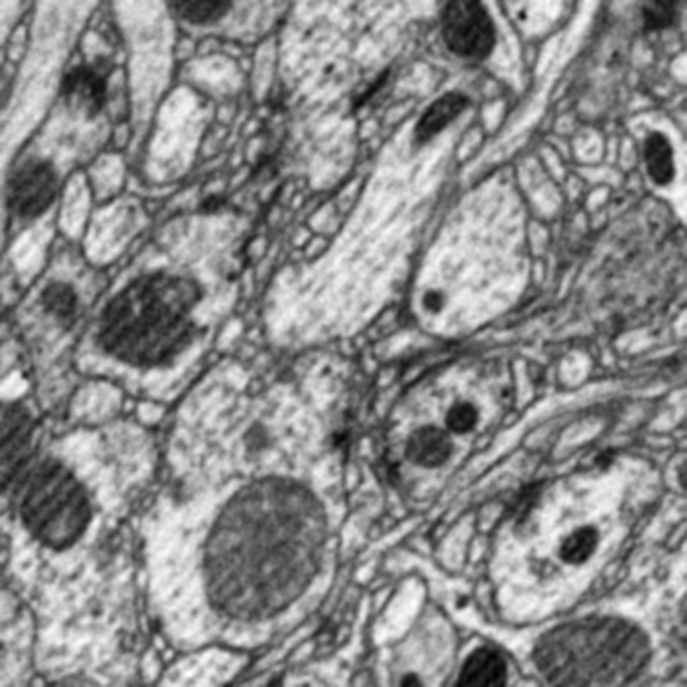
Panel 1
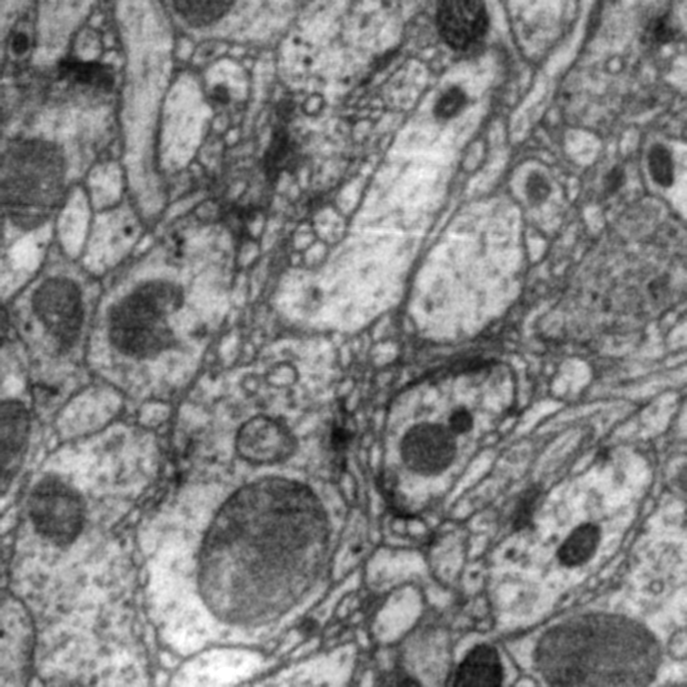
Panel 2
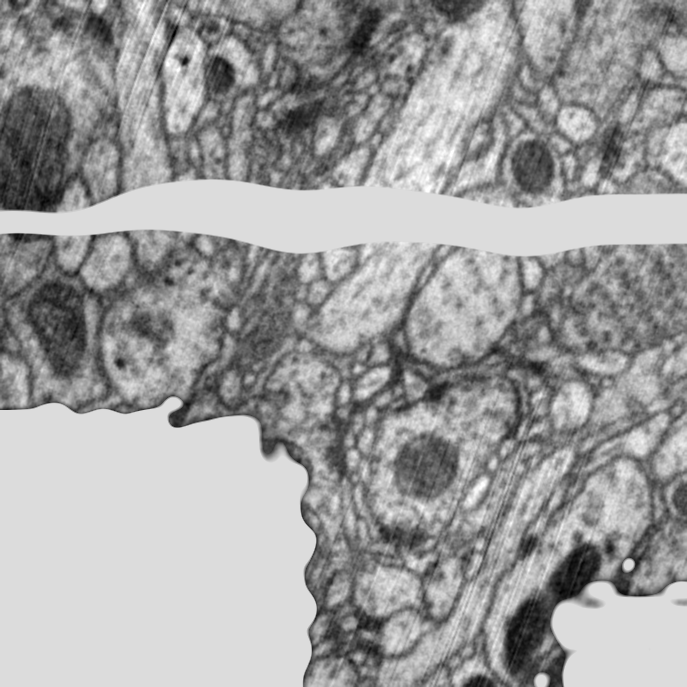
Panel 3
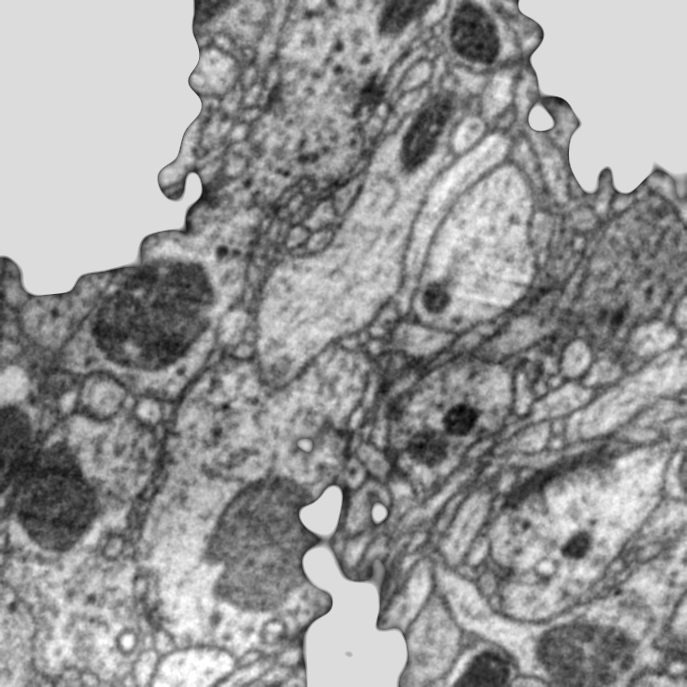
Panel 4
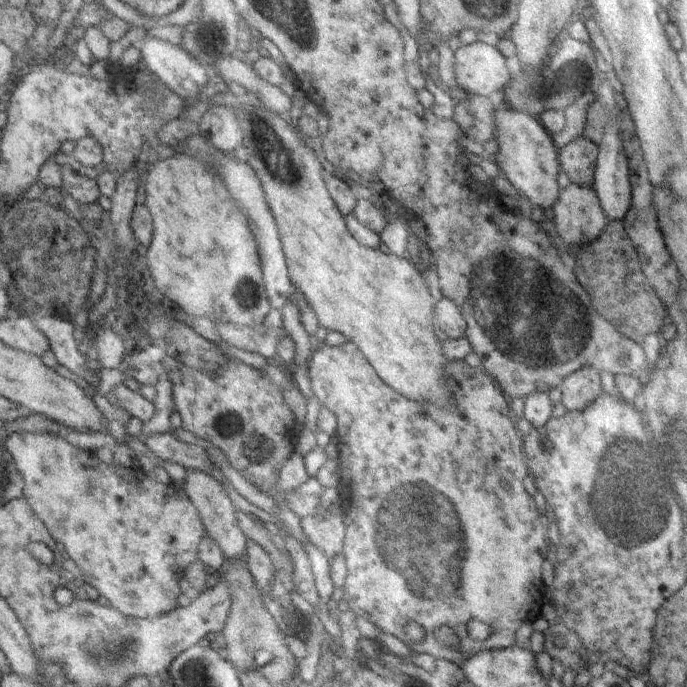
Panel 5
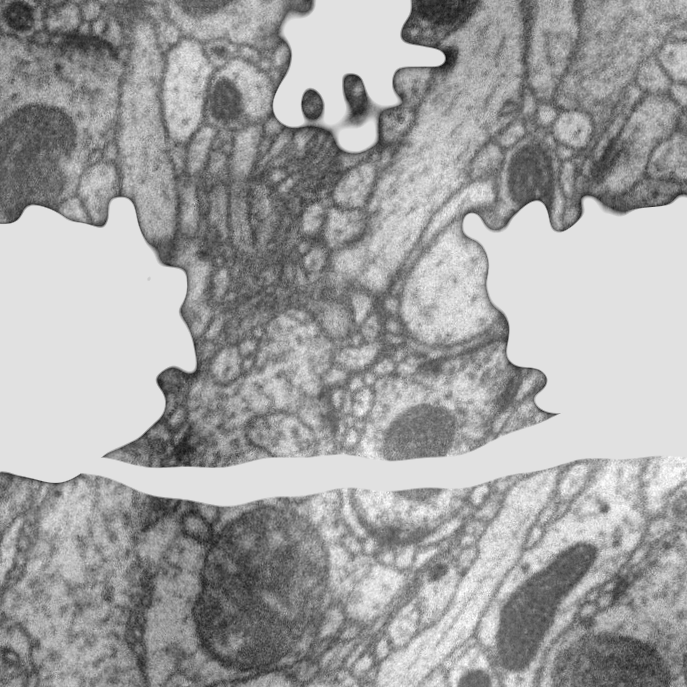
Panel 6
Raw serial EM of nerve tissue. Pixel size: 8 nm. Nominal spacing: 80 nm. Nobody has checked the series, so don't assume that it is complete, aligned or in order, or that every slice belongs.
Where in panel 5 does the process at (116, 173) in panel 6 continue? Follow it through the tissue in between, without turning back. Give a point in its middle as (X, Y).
(578, 158)

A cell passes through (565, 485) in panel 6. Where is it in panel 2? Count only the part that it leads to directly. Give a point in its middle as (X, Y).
(653, 419)

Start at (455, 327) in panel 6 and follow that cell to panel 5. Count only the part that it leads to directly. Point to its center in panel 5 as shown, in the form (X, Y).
(202, 256)

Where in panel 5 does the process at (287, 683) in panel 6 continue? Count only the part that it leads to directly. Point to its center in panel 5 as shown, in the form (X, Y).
(510, 676)

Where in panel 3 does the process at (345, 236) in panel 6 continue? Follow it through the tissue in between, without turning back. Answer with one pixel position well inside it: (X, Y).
(339, 262)

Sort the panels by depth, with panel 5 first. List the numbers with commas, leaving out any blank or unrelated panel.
5, 4, 1, 2, 3, 6

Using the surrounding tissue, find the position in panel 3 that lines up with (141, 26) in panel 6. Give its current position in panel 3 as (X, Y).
(140, 4)

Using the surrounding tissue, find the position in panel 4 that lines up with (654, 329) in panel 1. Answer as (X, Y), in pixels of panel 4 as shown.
(654, 329)

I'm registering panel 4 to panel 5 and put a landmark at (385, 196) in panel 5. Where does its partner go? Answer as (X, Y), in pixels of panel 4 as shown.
(301, 196)

